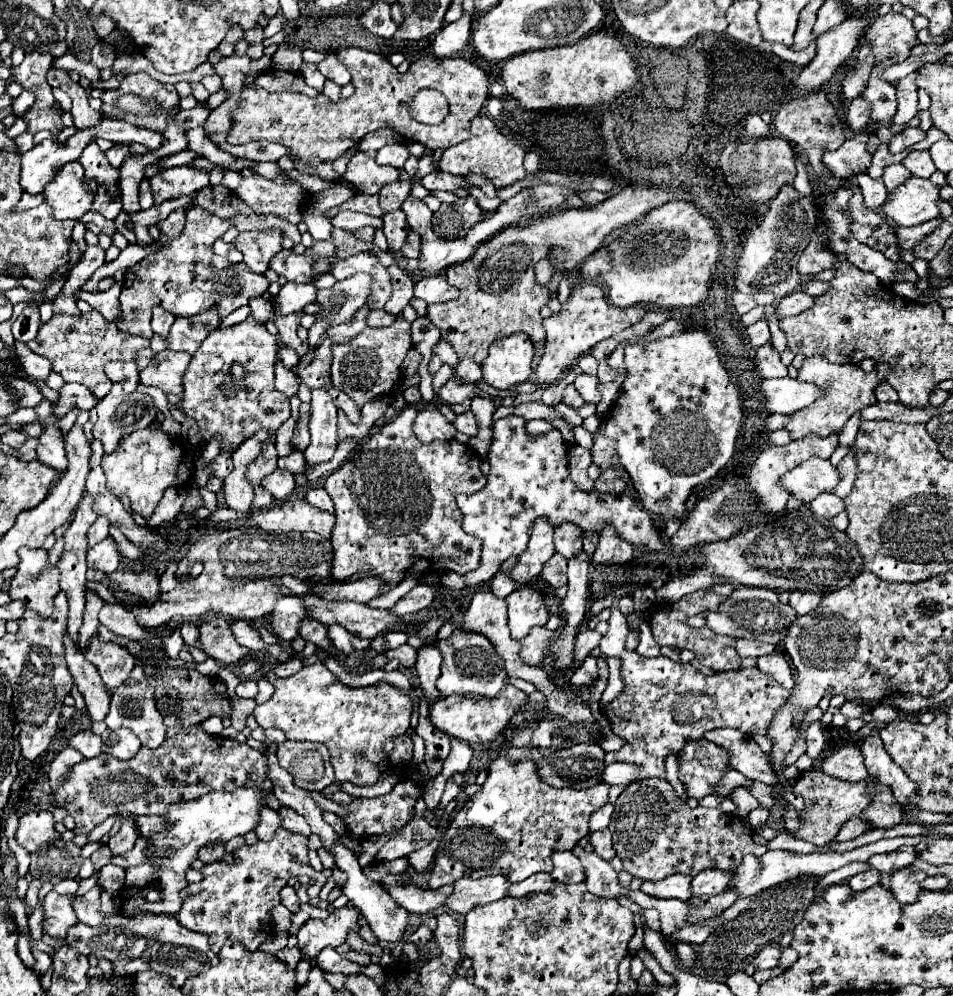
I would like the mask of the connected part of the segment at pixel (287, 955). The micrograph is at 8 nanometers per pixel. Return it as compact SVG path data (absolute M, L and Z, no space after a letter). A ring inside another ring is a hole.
M283 948L277 952L277 958L281 958L283 962L289 962L291 964L289 968L295 968L303 956L301 956L299 948Z

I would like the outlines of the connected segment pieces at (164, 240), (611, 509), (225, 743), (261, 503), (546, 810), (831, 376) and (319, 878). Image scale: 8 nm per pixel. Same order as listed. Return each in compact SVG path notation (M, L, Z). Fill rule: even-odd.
M199 206L189 208L183 234L175 240L160 234L161 247L158 252L125 272L123 290L119 296L123 320L119 320L117 326L127 334L151 338L151 308L155 304L161 304L173 316L195 316L215 306L219 316L225 318L239 306L249 304L251 298L263 296L269 288L269 280L264 275L249 269L239 274L237 272L241 270L233 270L225 258L213 254L215 240L229 228L233 228L233 222L221 220ZM229 272L234 272L234 278L225 278Z
M507 416L493 422L493 440L487 454L491 470L487 474L487 484L475 494L457 496L457 506L463 514L463 528L471 536L483 540L481 566L469 574L459 575L447 572L440 575L445 588L461 590L465 584L477 588L479 584L491 582L499 572L501 562L511 556L521 556L527 548L533 522L537 518L547 518L553 528L563 522L573 522L581 530L593 530L601 534L605 526L613 526L617 536L635 546L653 548L653 542L659 542L659 534L653 528L651 516L627 494L601 494L585 492L577 488L567 468L567 444L561 438L559 430L549 430L537 438L531 438L525 430L525 418Z
M193 726L193 728L185 728L173 738L167 738L163 746L157 750L141 748L131 760L117 760L107 754L99 754L91 760L81 760L69 770L67 780L49 796L49 802L57 808L67 810L69 816L75 818L75 828L73 828L75 834L89 834L97 824L101 824L105 818L113 814L117 816L143 816L143 814L163 816L169 804L175 804L181 800L193 800L197 796L203 796L215 790L231 792L239 786L267 790L269 794L266 797L266 806L273 810L278 810L282 806L271 793L271 782L265 776L265 756L259 750L247 744L239 744L237 740L229 740L223 736L211 736L203 728Z
M251 316L243 324L213 330L205 338L201 348L193 354L183 380L185 390L182 394L182 409L197 422L205 444L219 436L221 452L227 452L231 456L245 440L255 436L259 430L267 430L273 436L263 442L261 454L247 466L245 478L255 490L255 498L251 504L253 508L269 508L273 504L273 496L261 486L261 478L277 468L275 432L291 416L289 398L281 396L281 392L277 392L273 386L279 350L277 342L281 340L269 334L263 324L253 322ZM233 364L241 364L247 374L247 378L241 380L241 384L233 384L233 378L229 376Z
M497 758L491 762L489 776L481 790L467 800L467 804L455 814L451 824L445 830L439 850L435 854L435 864L429 876L429 888L439 888L443 884L453 884L461 876L509 876L509 880L521 882L537 872L551 872L553 860L551 854L557 850L573 850L581 838L589 834L589 816L607 804L607 784L597 784L593 788L553 788L545 784L537 772L535 762L513 762Z
M813 356L807 358L799 370L797 376L801 382L813 382L821 388L825 388L825 398L813 402L809 408L801 408L793 414L789 414L789 420L785 424L785 430L791 434L791 440L801 440L807 434L815 434L815 436L829 436L831 432L839 432L843 428L843 424L861 408L873 404L875 398L875 388L879 384L877 380L877 372L869 372L865 374L859 366L851 366L851 364L831 364L827 362L823 356Z
M279 828L269 842L257 842L253 846L241 846L237 852L225 854L223 860L205 866L203 882L189 884L181 890L183 906L175 916L185 928L203 932L209 938L211 950L217 954L225 942L239 942L249 950L259 950L265 938L271 934L271 908L279 904L279 892L287 886L289 878L307 875L316 881L308 888L308 896L318 897L327 878L311 868L308 858L308 837L291 834Z

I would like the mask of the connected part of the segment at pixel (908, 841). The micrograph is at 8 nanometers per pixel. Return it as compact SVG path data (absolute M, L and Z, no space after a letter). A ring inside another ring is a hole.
M925 832L921 836L903 836L903 838L891 838L891 840L879 840L879 842L873 842L873 844L867 844L867 846L861 846L861 848L855 848L851 852L843 852L843 854L833 854L833 852L815 852L815 854L793 854L793 852L787 852L787 850L767 850L763 856L755 856L755 854L749 854L745 856L745 860L741 862L741 868L737 868L735 876L731 878L729 882L729 888L737 894L737 898L751 898L771 886L777 886L785 880L791 880L795 876L801 876L801 874L815 874L815 876L825 876L827 872L835 870L835 868L841 868L849 862L867 862L869 856L873 854L887 854L887 852L893 852L901 846L917 846L921 842L921 838L925 836Z

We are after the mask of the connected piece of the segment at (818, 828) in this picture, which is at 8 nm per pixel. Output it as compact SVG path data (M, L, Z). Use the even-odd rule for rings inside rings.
M821 770L805 772L795 782L793 792L801 794L805 800L805 808L799 814L801 826L799 826L799 832L795 836L811 842L815 846L825 846L825 844L833 842L839 828L843 826L843 822L849 820L851 816L859 816L861 810L865 810L865 806L871 802L869 796L863 796L865 794L865 782L851 784L851 782L843 782L843 780L833 780L831 776L827 776Z

